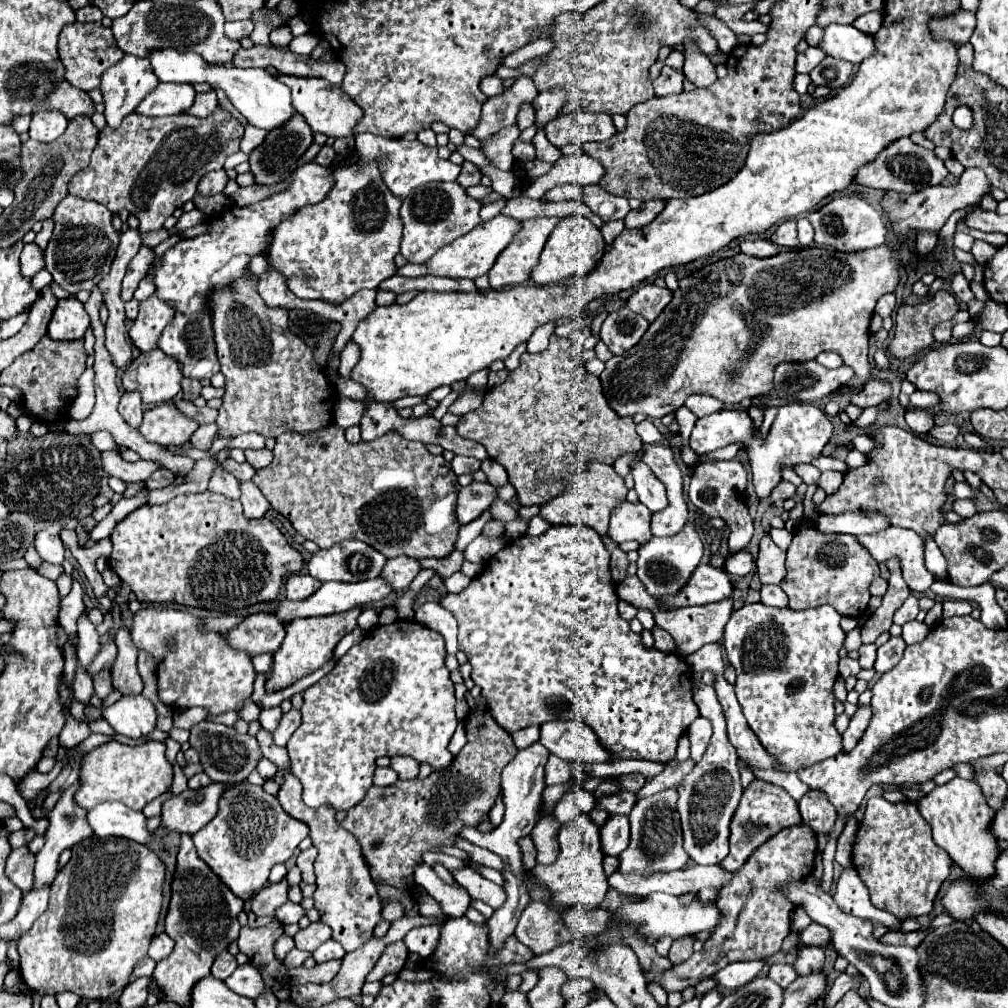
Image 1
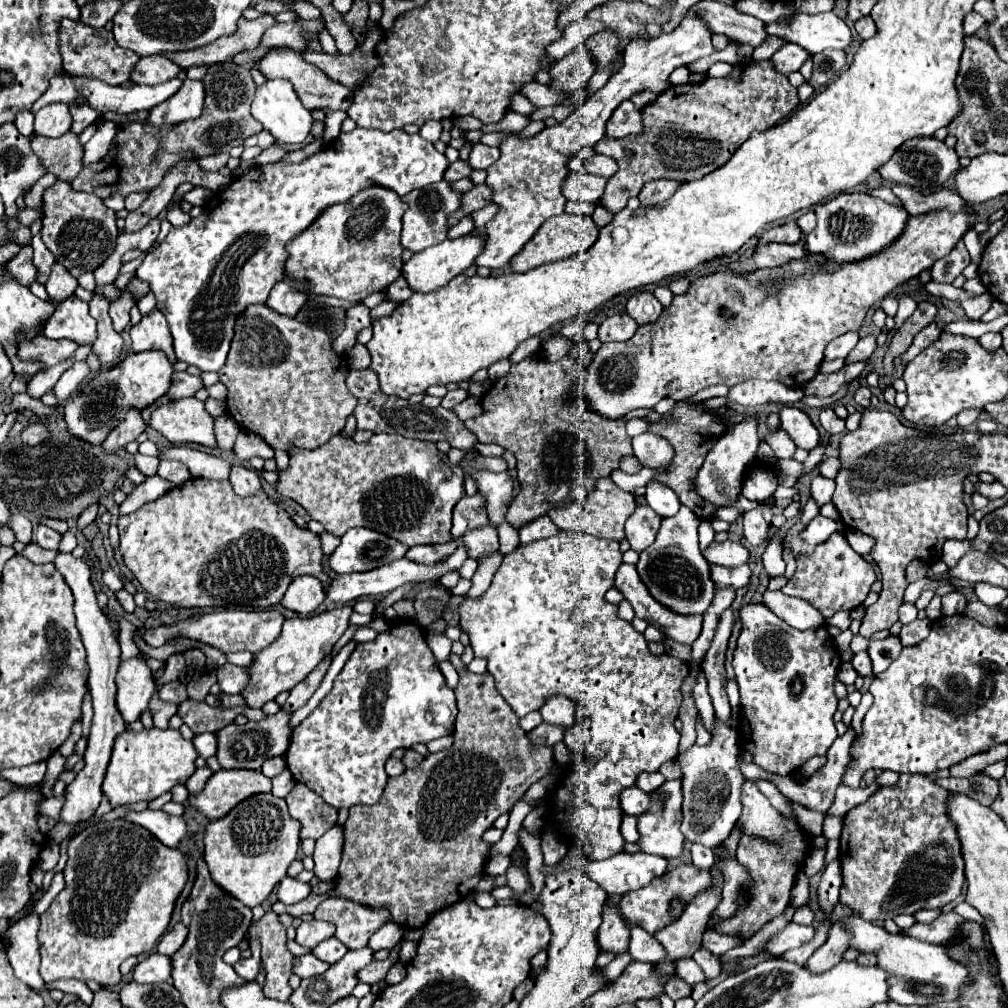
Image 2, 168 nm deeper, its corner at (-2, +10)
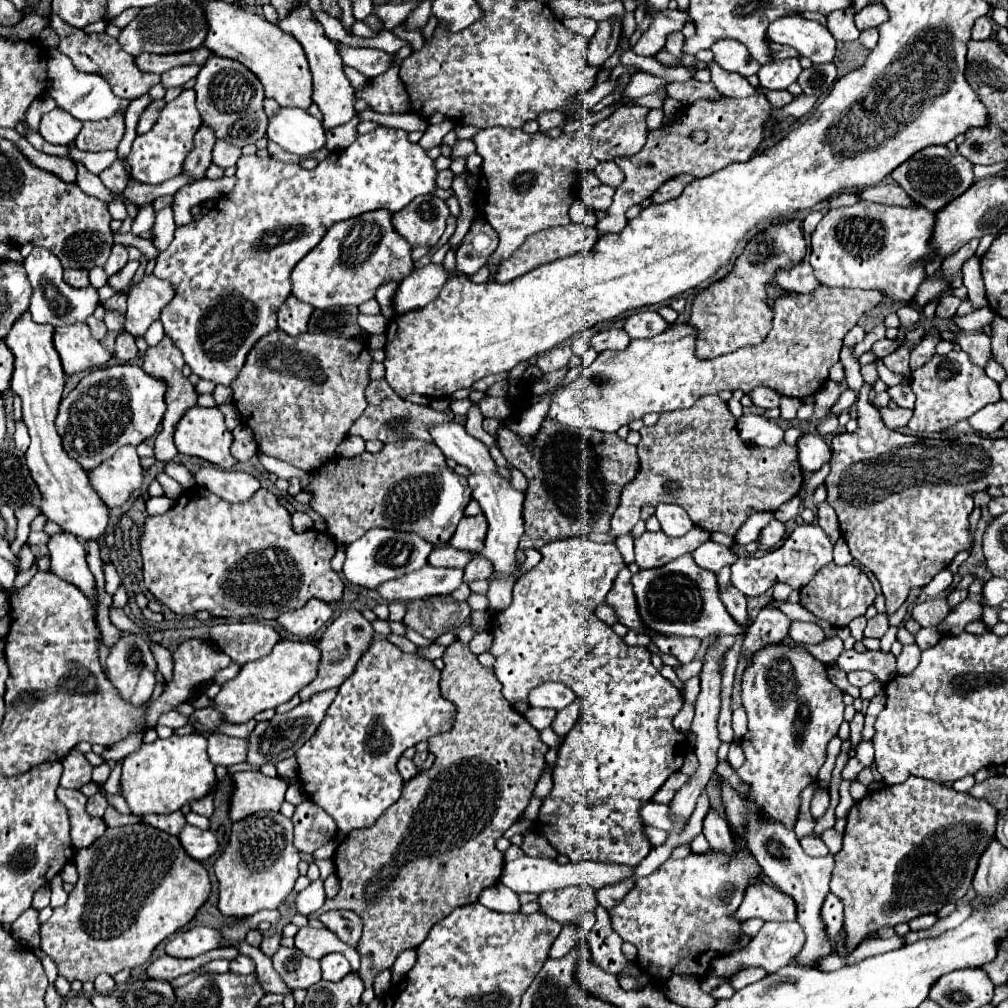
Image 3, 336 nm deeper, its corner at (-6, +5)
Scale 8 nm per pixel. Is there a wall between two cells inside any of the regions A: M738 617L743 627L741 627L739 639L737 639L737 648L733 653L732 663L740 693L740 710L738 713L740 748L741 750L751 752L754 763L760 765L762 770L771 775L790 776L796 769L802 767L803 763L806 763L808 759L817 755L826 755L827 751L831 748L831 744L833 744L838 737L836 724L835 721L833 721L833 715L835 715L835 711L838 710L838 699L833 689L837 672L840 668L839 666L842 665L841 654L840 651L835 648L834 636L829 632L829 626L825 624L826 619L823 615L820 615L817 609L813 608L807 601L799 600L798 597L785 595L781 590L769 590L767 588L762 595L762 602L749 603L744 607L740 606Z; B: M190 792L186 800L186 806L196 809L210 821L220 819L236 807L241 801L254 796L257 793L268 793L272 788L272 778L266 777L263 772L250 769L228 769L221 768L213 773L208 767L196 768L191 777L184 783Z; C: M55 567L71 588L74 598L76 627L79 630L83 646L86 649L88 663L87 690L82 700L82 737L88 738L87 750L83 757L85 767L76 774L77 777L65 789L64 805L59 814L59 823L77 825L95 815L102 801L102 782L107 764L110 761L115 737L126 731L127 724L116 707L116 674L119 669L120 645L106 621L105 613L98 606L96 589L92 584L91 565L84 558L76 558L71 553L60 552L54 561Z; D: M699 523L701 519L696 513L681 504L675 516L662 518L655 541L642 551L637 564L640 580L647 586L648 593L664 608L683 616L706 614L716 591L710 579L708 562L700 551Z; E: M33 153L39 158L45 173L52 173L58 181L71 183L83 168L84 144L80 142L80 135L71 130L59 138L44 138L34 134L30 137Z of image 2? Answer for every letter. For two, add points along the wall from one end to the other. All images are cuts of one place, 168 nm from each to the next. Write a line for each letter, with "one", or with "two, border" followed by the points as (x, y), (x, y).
A: two, border (762, 601), (792, 627), (806, 629), (824, 624)
B: two, border (214, 773), (198, 792), (190, 794)
C: two, border (87, 688), (90, 692), (93, 711), (88, 737)
D: one
E: one

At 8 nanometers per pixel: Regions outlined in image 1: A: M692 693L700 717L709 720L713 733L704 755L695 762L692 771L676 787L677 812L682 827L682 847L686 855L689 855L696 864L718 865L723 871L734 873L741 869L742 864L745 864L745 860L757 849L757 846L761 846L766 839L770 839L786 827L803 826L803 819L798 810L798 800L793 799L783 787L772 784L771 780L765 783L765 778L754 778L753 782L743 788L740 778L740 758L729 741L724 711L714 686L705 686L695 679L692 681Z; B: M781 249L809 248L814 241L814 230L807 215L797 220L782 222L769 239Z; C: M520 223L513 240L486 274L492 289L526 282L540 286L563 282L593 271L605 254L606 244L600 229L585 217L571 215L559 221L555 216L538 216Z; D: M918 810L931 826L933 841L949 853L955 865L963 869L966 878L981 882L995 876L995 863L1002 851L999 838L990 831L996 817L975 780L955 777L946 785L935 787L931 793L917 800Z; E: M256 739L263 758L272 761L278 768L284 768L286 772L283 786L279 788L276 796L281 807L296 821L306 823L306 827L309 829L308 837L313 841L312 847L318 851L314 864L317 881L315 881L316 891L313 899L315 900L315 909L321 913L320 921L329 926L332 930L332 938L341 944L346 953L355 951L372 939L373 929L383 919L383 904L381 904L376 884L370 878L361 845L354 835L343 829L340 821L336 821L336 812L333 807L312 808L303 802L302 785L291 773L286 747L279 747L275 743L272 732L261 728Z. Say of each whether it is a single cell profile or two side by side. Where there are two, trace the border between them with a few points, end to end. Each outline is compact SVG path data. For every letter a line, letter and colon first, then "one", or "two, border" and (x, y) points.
A: two, border (744, 788), (729, 824), (728, 852), (718, 864)
B: two, border (796, 220), (796, 237), (800, 247)
C: two, border (559, 221), (550, 231), (540, 250), (536, 263), (528, 272), (530, 282)
D: one
E: one

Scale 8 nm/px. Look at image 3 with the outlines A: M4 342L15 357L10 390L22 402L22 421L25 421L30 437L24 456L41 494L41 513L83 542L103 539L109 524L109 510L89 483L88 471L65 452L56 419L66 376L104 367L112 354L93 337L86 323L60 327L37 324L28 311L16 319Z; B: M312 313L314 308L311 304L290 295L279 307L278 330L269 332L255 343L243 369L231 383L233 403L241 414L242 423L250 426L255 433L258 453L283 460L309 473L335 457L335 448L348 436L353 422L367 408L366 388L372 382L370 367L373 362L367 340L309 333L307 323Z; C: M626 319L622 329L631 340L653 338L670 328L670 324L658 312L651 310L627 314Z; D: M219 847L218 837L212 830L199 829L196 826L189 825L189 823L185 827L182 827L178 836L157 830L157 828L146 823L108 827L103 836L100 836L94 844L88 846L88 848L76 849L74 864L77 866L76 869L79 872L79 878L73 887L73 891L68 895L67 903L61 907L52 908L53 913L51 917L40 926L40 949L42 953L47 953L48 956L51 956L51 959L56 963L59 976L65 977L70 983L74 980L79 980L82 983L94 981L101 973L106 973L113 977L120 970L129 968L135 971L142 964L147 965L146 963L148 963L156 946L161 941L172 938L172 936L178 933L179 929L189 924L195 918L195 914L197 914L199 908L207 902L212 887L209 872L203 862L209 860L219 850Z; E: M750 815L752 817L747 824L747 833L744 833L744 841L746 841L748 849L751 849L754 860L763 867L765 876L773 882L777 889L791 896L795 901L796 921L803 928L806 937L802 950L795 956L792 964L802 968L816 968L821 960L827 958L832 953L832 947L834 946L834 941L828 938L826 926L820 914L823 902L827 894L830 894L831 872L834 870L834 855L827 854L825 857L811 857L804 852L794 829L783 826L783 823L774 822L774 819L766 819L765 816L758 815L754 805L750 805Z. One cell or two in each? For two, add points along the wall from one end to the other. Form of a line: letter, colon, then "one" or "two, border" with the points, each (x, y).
A: two, border (55, 327), (53, 331), (53, 345), (66, 375)
B: two, border (278, 329), (291, 335), (306, 332)
C: one
D: two, border (178, 836), (182, 847), (193, 858), (202, 862)
E: one

